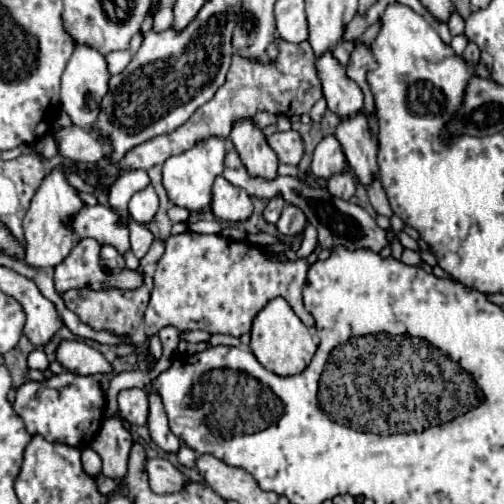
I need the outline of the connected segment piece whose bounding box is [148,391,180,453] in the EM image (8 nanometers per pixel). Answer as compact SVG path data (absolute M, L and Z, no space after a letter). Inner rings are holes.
M152 391L150 393L150 415L148 415L148 429L152 441L166 453L178 453L180 439L170 431L168 417L164 413L160 397Z

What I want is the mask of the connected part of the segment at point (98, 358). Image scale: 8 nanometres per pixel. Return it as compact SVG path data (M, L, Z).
M62 341L56 357L70 373L96 375L112 371L112 365L104 359L104 355L84 341Z

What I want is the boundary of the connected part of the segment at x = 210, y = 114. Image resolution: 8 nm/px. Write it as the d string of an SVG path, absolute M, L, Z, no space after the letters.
M276 39L276 43L280 47L280 57L272 65L254 63L234 55L226 83L216 91L216 95L208 103L204 103L192 113L188 123L180 125L176 131L168 135L158 135L148 143L140 143L132 147L132 151L128 151L120 161L120 167L126 171L150 169L158 163L164 163L172 155L180 155L188 151L188 147L194 147L196 143L200 143L200 139L208 139L208 137L228 139L232 127L240 119L252 117L256 111L268 111L284 117L308 113L312 105L322 97L320 77L316 75L316 55L308 41L292 45L292 43L286 43L284 39Z

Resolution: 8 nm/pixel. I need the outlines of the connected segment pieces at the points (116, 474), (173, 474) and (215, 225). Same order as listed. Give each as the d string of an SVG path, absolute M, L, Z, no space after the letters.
M120 417L106 419L96 439L92 441L92 449L102 455L102 473L112 479L122 479L126 475L128 451L132 449L132 435L122 425Z
M148 459L146 463L150 487L154 493L174 493L180 491L186 483L186 477L166 459Z
M196 221L190 223L190 229L196 233L222 233L222 225L218 221Z

